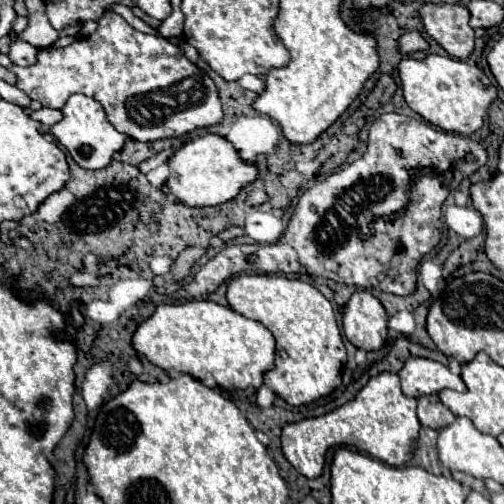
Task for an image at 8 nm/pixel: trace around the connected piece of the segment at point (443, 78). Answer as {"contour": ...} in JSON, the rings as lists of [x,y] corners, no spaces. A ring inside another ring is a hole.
{"contour":[[[428,55],[426,59],[402,59],[400,79],[406,103],[428,123],[460,135],[478,131],[484,123],[486,109],[496,99],[496,87],[486,83],[486,75],[460,59]]]}

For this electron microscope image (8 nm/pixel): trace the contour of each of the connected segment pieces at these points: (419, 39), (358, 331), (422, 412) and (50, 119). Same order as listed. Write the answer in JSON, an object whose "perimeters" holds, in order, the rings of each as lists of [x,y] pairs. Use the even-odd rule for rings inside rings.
{"perimeters":[[[[408,31],[398,39],[398,51],[402,55],[410,55],[414,51],[426,51],[426,49],[428,49],[428,41],[420,31]]],[[[356,291],[344,307],[342,327],[346,339],[364,351],[378,351],[388,337],[388,315],[370,291]]],[[[424,395],[418,399],[418,419],[424,427],[442,429],[456,421],[456,415],[442,405],[438,395]]],[[[42,107],[40,111],[32,113],[34,121],[40,121],[44,129],[50,129],[54,123],[58,123],[62,119],[62,111],[58,109],[50,109],[50,107]]]]}

